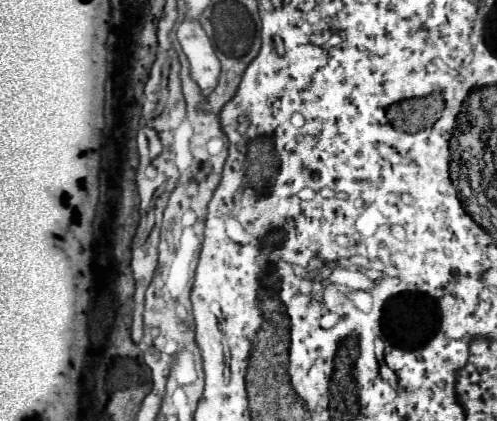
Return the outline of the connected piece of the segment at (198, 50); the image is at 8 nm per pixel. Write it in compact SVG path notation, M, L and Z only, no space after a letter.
M185 19L177 27L177 39L189 59L191 79L199 85L205 97L214 90L221 73L221 64L215 47L197 19Z

